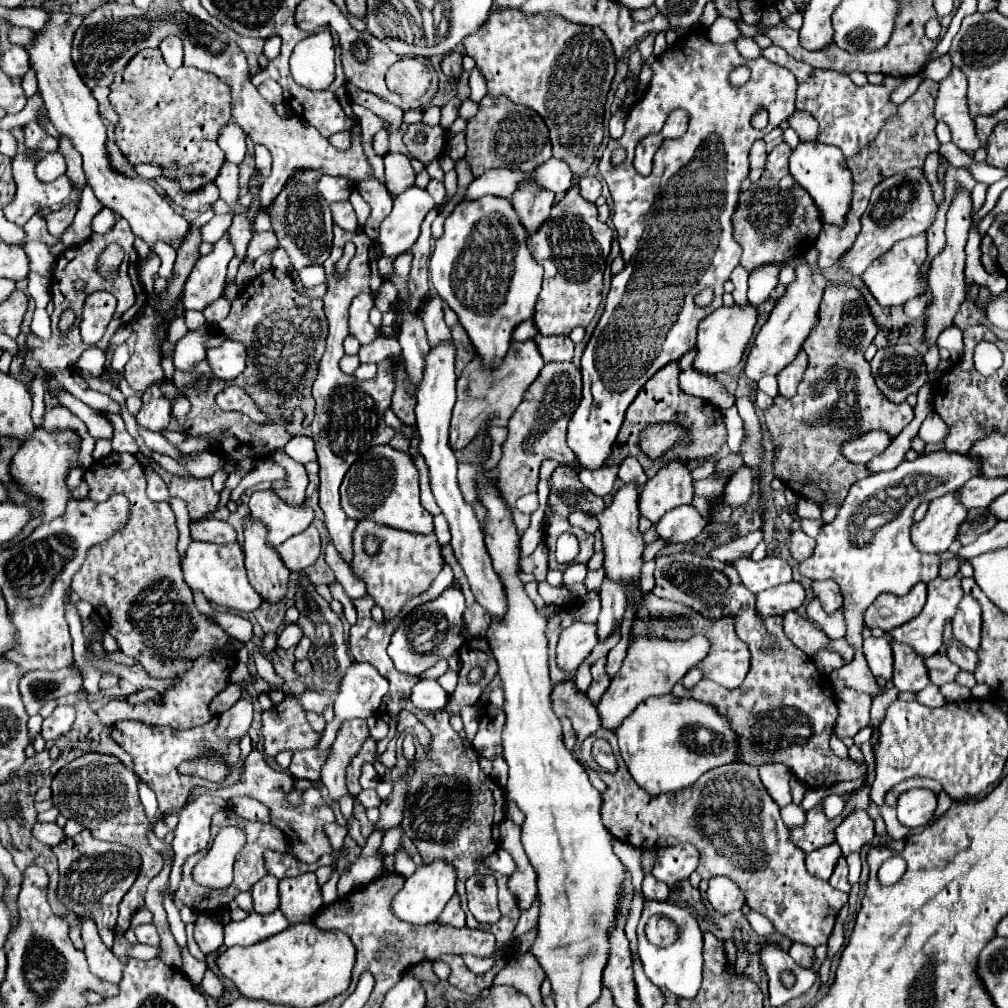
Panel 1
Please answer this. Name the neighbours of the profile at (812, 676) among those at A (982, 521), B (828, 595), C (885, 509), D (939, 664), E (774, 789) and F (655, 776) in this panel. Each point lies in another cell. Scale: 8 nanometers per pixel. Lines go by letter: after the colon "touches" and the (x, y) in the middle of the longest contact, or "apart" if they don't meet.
A: apart
B: apart
C: touches (831, 683)
D: apart
E: touches (781, 763)
F: touches (719, 711)

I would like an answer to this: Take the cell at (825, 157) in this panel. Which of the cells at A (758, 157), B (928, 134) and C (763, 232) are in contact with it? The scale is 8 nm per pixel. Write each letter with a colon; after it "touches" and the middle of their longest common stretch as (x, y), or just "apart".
A: apart
B: touches (850, 197)
C: touches (803, 188)

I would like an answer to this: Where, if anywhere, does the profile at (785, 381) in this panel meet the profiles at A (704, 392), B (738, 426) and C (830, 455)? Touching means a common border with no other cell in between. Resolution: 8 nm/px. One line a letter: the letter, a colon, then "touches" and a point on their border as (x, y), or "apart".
A: apart
B: apart
C: touches (800, 379)

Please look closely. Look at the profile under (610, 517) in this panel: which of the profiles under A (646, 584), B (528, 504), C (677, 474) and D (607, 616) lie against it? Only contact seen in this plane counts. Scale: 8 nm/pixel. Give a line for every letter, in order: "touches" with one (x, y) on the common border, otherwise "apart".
A: touches (639, 578)
B: apart
C: touches (637, 502)
D: touches (621, 587)

